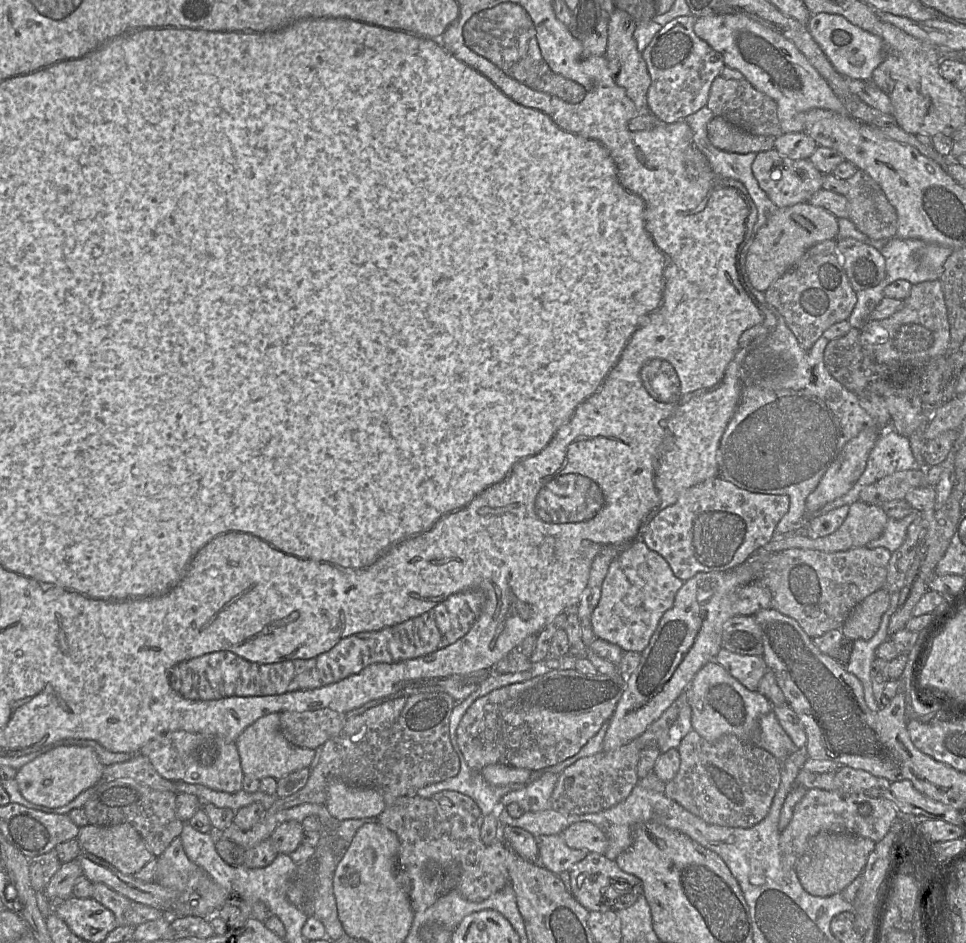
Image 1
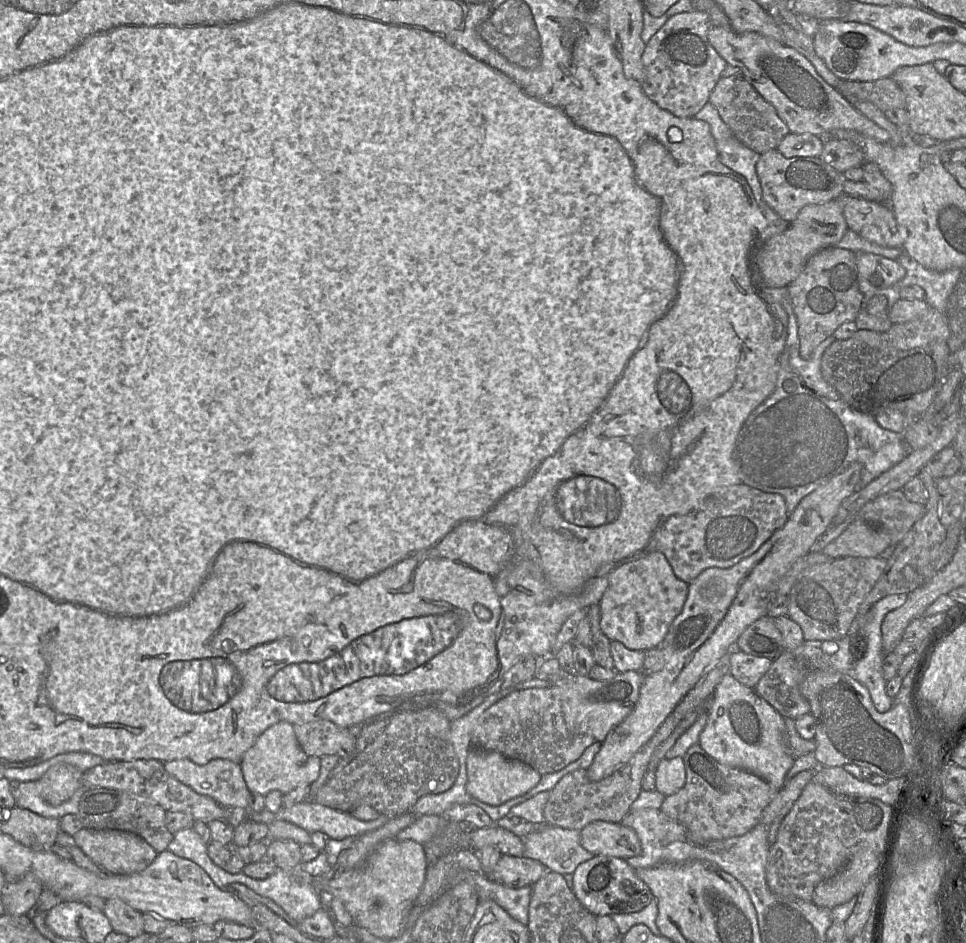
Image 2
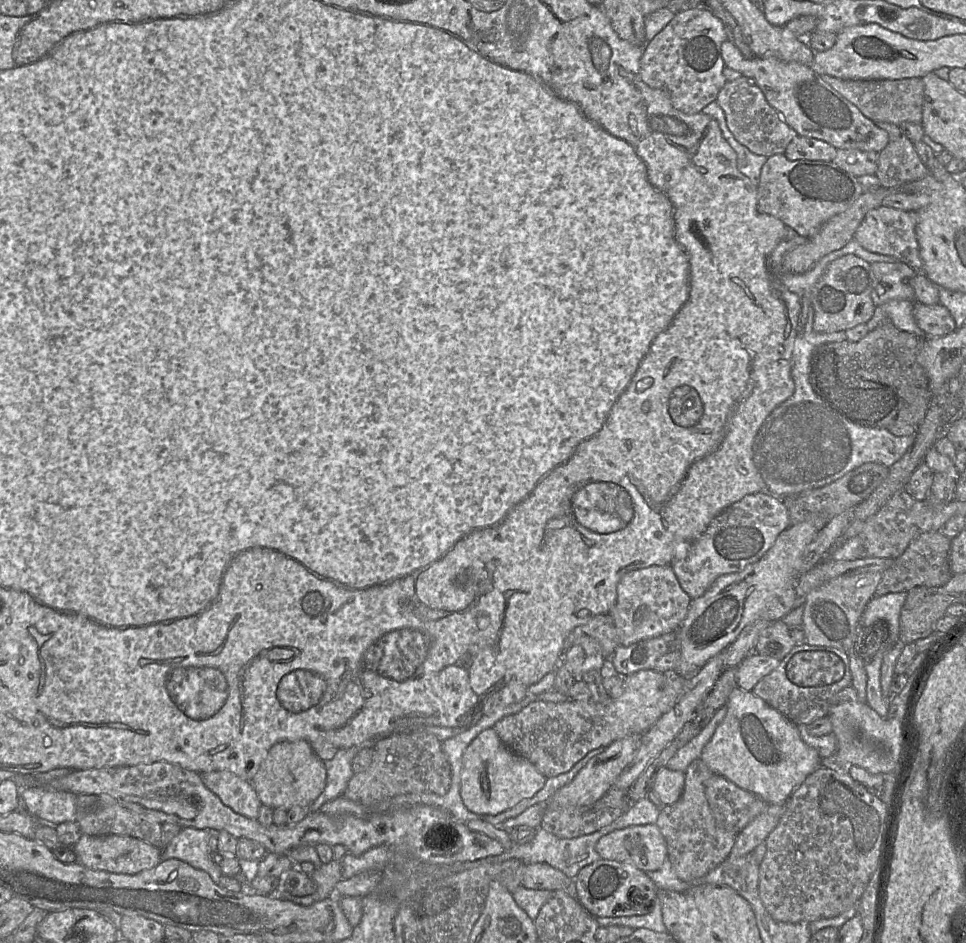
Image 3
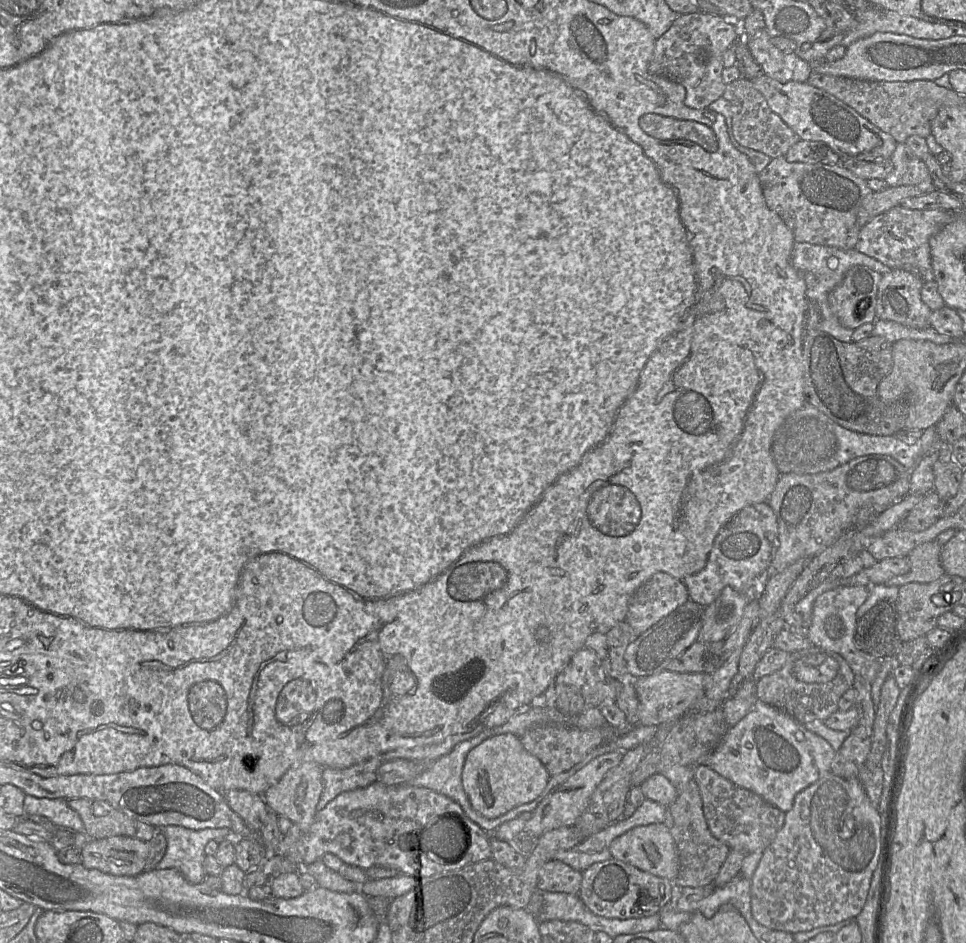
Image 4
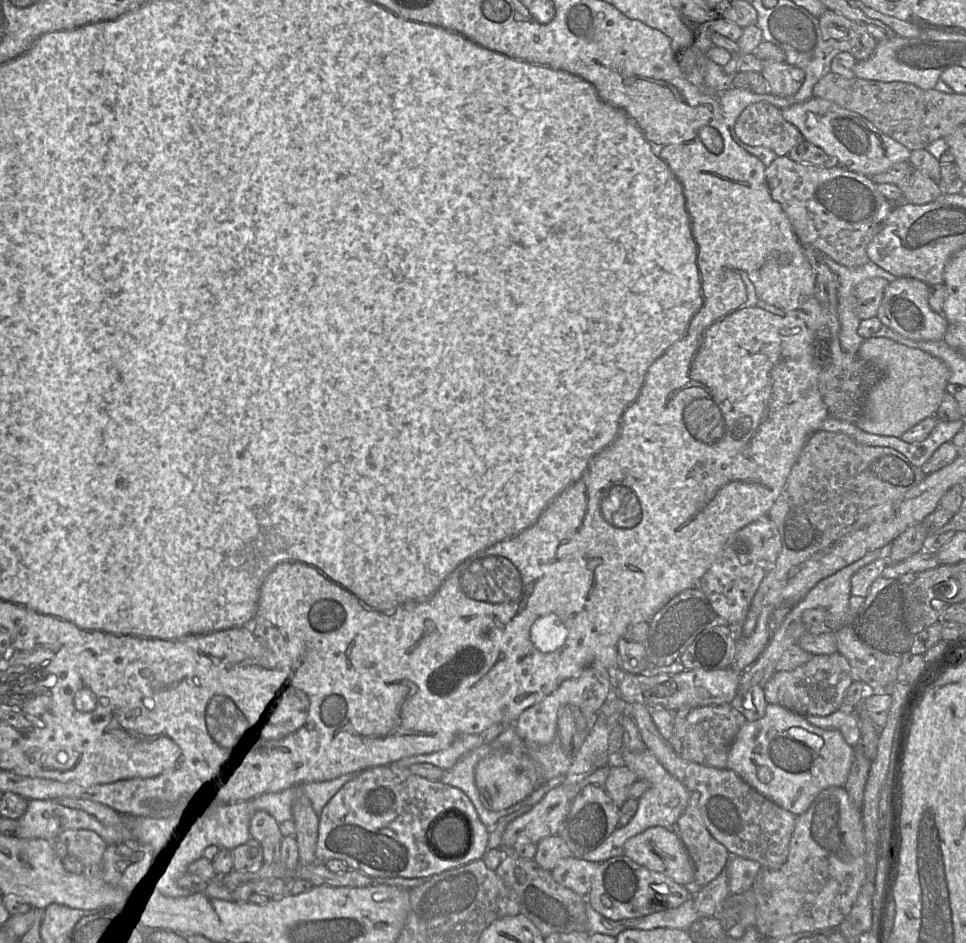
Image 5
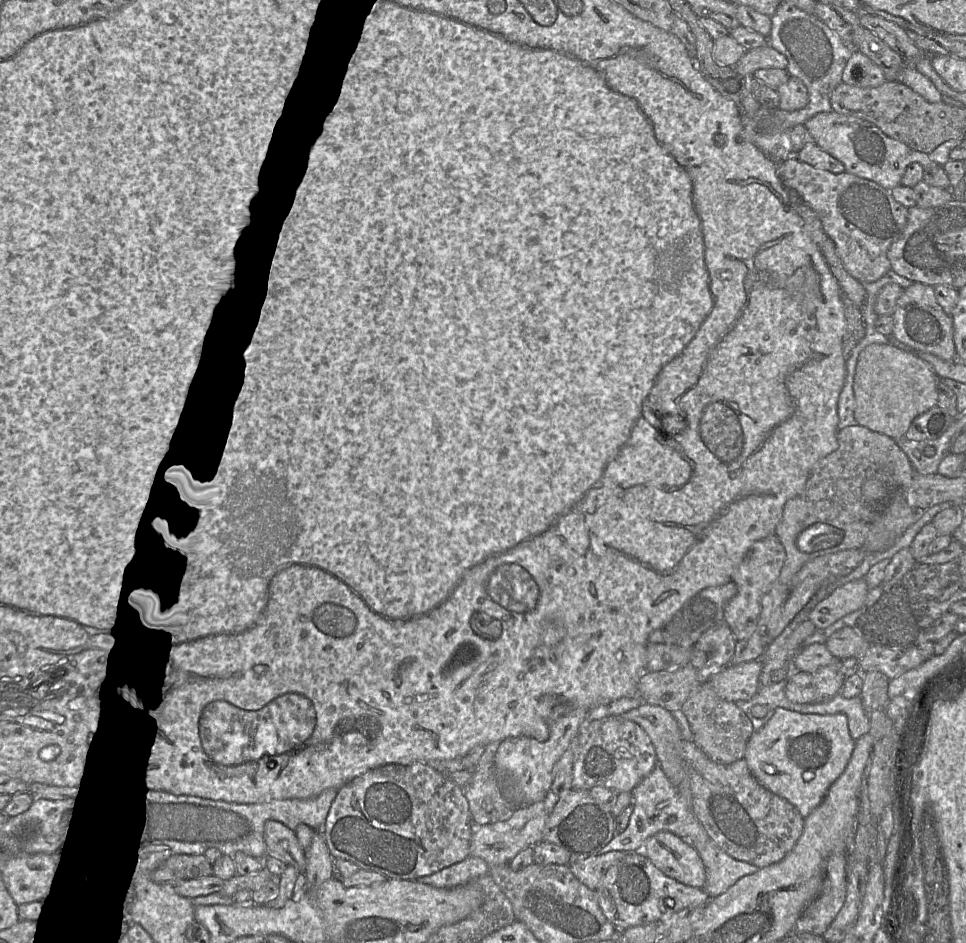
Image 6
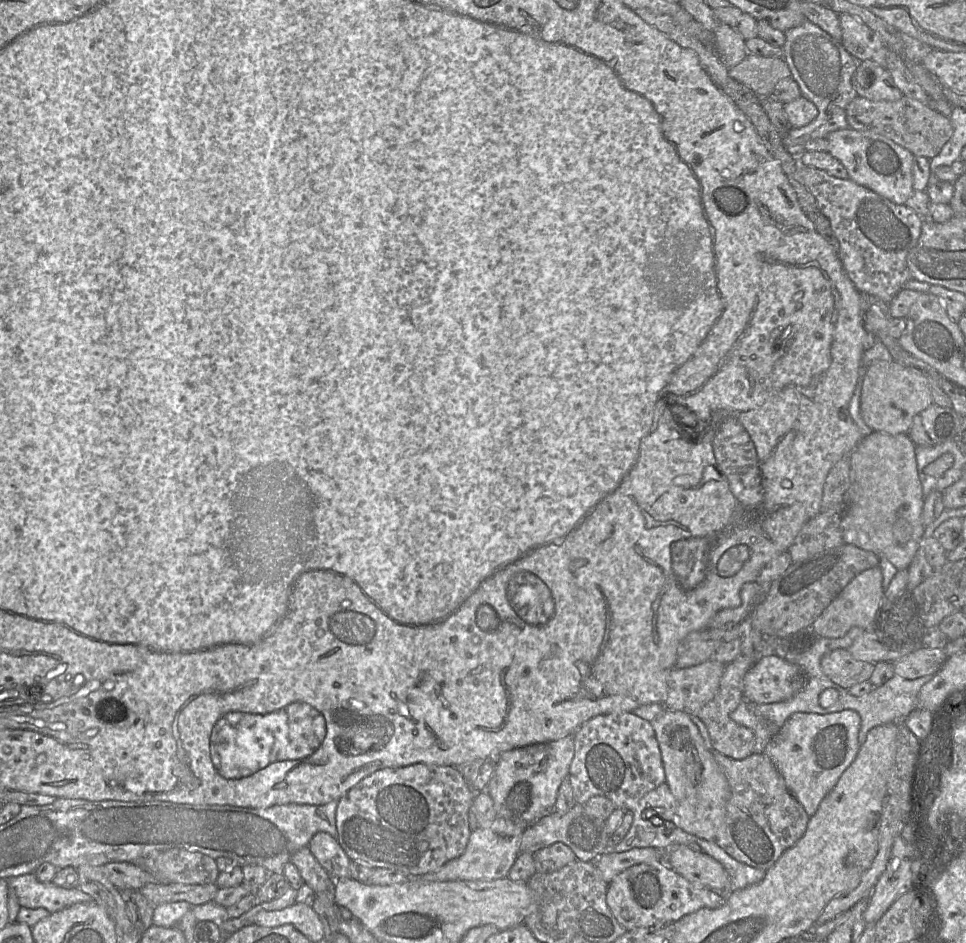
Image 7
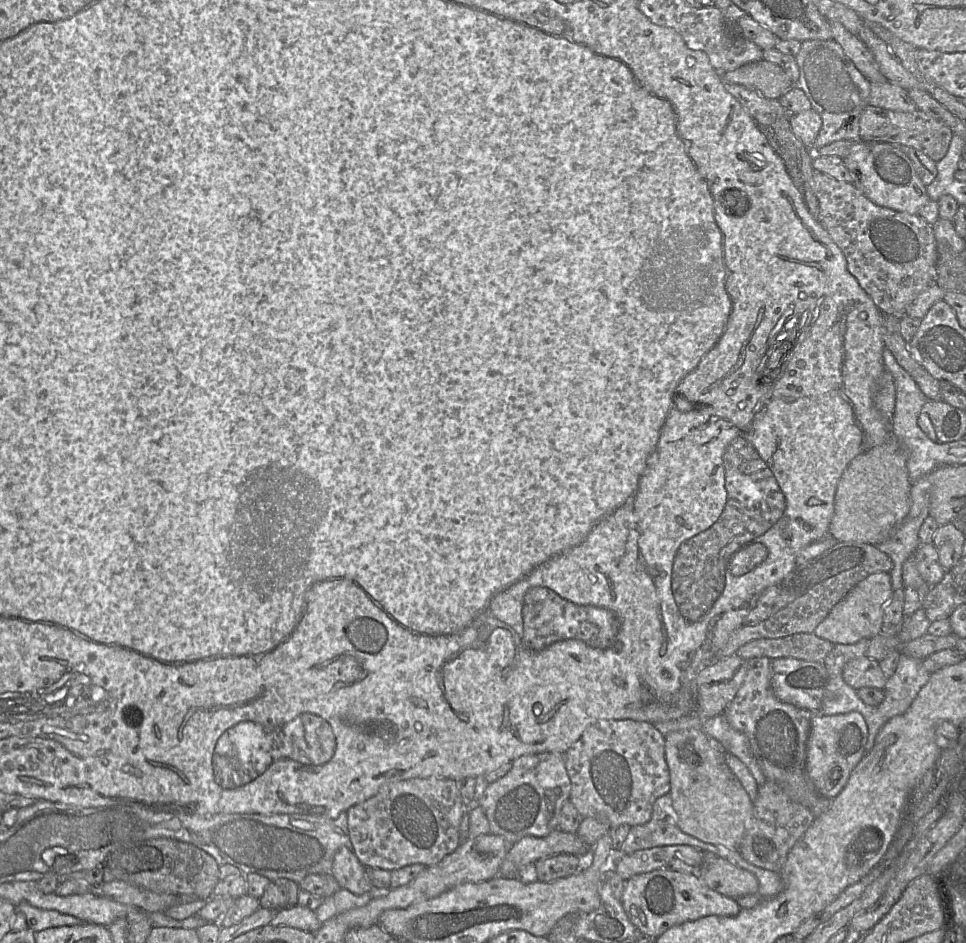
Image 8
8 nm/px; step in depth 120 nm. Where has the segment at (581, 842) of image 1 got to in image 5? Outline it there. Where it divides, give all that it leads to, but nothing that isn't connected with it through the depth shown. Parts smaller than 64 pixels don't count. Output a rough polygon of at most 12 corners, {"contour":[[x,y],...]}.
{"contour":[[655,826],[623,855],[687,888],[695,867],[679,835]]}

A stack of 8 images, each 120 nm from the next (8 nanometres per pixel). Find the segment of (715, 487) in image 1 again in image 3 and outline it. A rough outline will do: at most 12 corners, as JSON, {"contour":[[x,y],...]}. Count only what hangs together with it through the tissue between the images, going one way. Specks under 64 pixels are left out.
{"contour":[[746,495],[670,566],[691,599],[757,562],[790,526],[782,499]]}

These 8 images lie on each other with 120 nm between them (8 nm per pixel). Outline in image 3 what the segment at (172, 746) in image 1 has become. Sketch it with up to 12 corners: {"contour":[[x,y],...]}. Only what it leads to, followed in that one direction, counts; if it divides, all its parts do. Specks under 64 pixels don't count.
{"contour":[[226,771],[199,773],[236,813],[256,819],[262,805],[251,782]]}

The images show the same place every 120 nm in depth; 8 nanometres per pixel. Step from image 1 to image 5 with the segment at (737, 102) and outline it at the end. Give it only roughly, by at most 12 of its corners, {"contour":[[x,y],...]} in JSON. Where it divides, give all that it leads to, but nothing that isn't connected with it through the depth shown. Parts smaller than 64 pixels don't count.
{"contour":[[767,102],[746,107],[735,123],[743,143],[789,156],[806,141]]}

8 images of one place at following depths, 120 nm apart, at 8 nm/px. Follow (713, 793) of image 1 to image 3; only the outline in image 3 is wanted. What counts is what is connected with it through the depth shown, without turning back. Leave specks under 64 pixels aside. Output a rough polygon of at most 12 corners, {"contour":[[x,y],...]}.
{"contour":[[701,758],[680,798],[655,825],[676,876],[696,883],[730,854],[737,834],[720,827]]}

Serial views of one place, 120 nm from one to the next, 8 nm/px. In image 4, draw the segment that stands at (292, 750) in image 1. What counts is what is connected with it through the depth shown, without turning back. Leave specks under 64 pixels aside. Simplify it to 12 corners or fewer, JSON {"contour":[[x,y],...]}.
{"contour":[[323,767],[290,768],[262,794],[269,811],[309,830]]}

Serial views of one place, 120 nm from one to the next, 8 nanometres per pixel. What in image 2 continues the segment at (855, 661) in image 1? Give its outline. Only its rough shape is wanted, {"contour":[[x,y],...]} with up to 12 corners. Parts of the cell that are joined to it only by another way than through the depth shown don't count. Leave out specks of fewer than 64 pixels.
{"contour":[[891,594],[869,610],[861,628],[864,655],[850,673],[880,713],[893,699],[882,675],[881,626],[908,594]]}

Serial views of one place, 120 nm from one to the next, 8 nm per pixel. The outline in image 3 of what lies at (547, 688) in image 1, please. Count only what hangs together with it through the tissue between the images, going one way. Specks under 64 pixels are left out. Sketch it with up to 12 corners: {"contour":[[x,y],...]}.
{"contour":[[646,669],[604,702],[534,700],[493,729],[544,777],[644,734],[686,677]]}

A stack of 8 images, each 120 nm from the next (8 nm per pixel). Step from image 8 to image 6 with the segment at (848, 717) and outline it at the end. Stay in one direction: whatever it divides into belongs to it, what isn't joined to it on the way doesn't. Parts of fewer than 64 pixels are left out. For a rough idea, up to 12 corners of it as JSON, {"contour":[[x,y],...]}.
{"contour":[[776,708],[743,759],[805,818],[844,772],[845,714]]}

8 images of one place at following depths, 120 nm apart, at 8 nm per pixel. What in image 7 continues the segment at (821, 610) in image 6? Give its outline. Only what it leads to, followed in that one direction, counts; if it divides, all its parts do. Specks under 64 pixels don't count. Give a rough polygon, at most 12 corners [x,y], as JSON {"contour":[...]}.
{"contour":[[879,567],[856,575],[812,624],[820,637],[873,630],[884,596]]}

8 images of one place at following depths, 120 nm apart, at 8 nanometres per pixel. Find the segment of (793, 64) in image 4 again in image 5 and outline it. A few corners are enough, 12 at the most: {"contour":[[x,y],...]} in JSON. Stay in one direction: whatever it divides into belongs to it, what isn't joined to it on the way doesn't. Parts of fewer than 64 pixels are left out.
{"contour":[[766,61],[761,74],[771,93],[795,95],[804,70],[786,62]]}

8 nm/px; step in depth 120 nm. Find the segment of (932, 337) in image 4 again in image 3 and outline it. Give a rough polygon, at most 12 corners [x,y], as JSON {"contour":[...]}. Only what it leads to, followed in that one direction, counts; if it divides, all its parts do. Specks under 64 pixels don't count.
{"contour":[[890,300],[875,307],[868,332],[887,318],[897,329],[926,338],[913,302]]}

